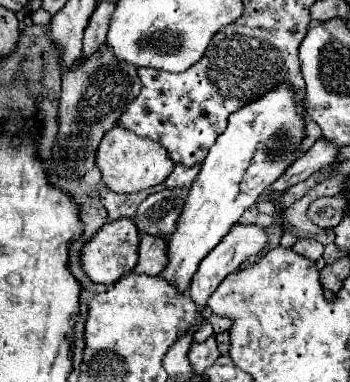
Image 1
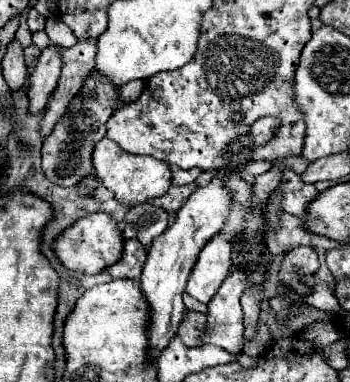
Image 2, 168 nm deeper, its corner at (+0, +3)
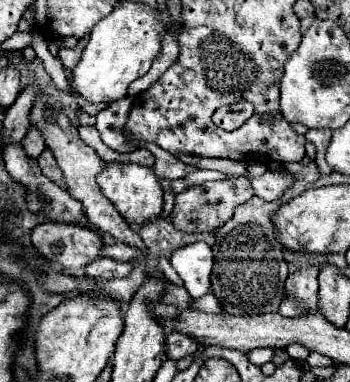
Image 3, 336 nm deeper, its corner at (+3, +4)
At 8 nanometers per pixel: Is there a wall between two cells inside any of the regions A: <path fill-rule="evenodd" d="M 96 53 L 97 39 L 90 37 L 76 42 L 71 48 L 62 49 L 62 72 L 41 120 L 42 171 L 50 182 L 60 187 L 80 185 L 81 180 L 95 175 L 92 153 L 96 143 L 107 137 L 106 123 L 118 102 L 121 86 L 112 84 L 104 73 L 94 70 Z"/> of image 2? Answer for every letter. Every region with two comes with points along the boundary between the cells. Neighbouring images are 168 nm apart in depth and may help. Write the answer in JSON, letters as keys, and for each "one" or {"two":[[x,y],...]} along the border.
{"A":{"two":[[94,70],[69,100],[53,128],[43,137]]}}

